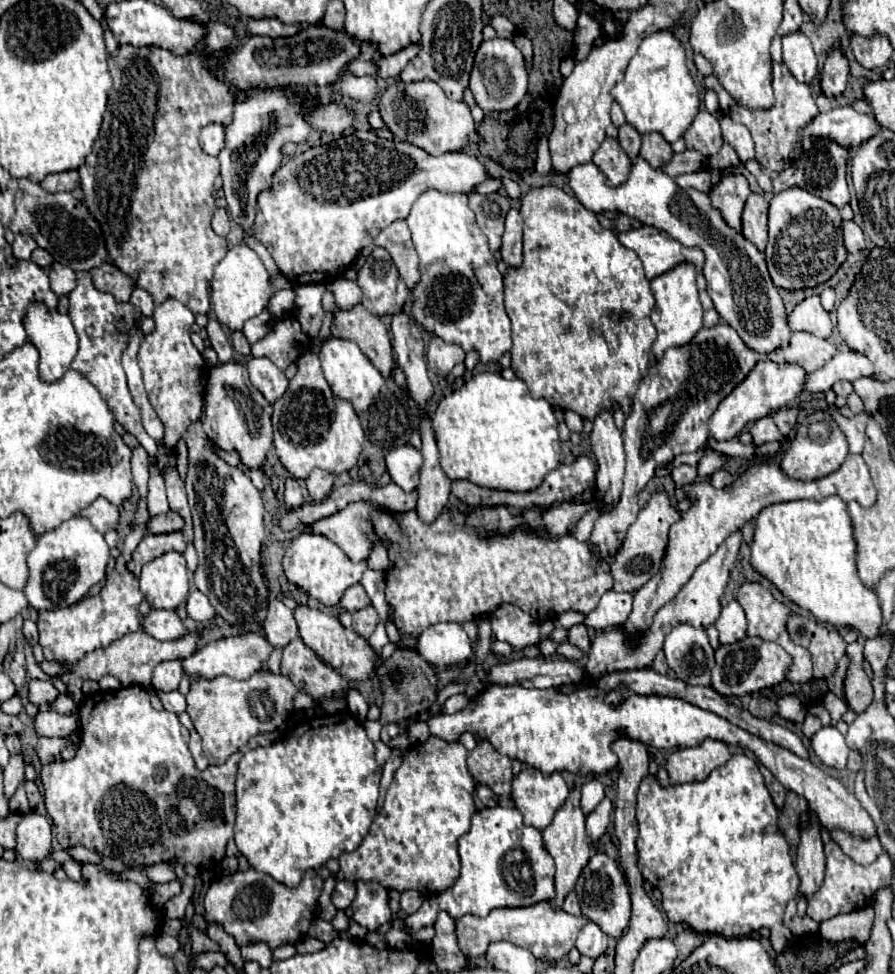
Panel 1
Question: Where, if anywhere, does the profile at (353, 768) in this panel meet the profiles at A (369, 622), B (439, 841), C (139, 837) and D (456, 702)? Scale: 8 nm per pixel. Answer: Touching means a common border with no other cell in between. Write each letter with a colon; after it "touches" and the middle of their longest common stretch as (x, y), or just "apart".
A: apart
B: touches (362, 840)
C: touches (235, 793)
D: apart

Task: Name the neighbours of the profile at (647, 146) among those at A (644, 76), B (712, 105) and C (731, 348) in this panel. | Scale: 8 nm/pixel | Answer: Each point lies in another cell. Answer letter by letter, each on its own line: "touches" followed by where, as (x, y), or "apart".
A: touches (658, 133)
B: apart
C: apart

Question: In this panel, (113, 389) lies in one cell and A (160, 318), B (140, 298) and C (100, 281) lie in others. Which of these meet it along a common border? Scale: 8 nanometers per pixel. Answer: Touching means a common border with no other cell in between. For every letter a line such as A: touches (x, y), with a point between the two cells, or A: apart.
A: touches (156, 452)
B: touches (135, 307)
C: touches (103, 291)

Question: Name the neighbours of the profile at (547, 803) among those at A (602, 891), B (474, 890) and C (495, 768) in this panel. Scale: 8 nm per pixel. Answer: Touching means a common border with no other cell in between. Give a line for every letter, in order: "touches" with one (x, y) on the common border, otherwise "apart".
A: apart
B: touches (524, 822)
C: touches (511, 786)

